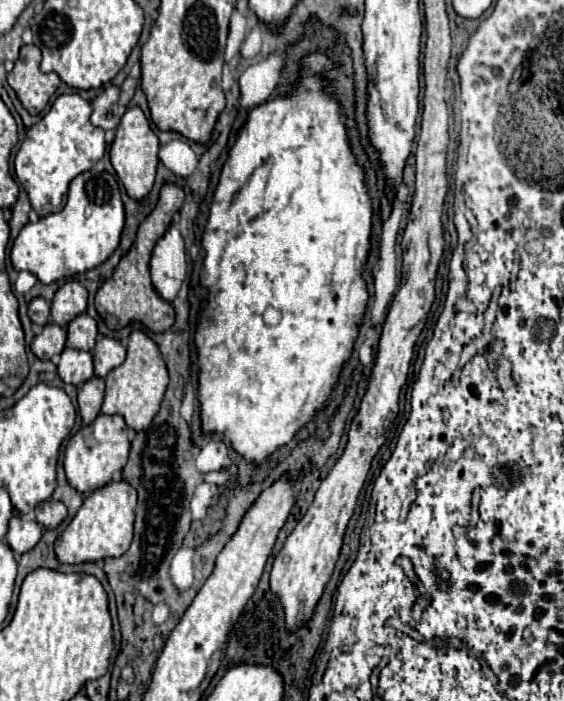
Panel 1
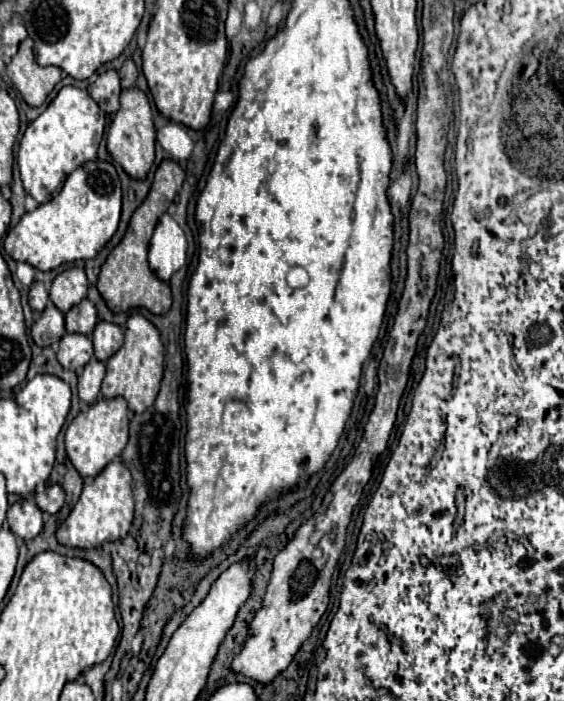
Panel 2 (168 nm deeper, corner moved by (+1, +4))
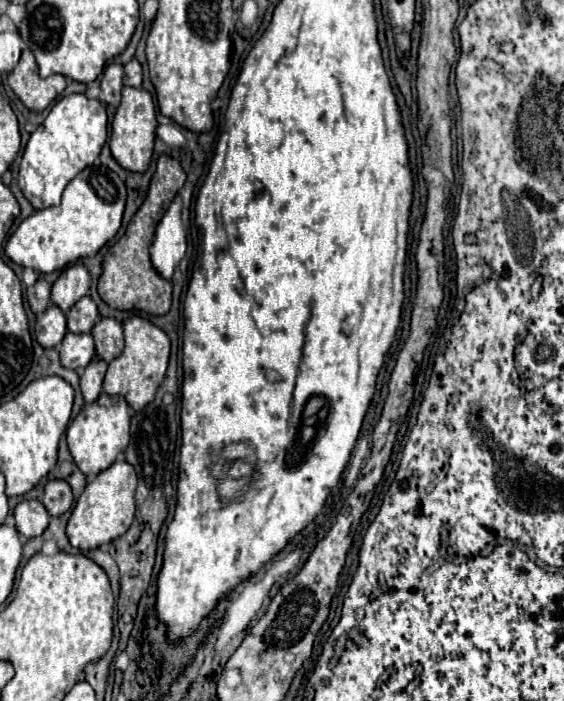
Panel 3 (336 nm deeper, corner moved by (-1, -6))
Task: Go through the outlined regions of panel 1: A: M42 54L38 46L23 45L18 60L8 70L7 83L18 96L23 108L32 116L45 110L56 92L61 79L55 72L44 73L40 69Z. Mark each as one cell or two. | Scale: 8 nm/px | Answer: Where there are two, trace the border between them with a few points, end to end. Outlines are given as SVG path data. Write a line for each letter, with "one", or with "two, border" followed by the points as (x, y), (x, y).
A: one

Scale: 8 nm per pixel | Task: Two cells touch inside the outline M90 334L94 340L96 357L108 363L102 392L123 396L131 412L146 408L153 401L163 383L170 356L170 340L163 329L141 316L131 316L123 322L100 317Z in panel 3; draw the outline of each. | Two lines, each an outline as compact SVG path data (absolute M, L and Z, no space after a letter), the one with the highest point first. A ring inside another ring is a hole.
M131 316L122 322L124 350L108 362L108 370L102 384L102 392L110 396L123 396L131 412L146 408L153 401L163 383L170 356L170 340L163 329L141 316Z
M100 317L90 334L94 340L96 357L111 362L124 350L124 331L122 322L115 318Z

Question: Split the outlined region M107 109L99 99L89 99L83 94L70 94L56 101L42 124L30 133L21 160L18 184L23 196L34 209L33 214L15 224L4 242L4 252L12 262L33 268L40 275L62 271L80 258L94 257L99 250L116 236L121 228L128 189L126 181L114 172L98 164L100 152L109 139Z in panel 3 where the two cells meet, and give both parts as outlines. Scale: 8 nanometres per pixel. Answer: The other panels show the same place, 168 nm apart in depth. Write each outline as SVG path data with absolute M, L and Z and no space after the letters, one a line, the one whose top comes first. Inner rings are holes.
M70 94L56 101L55 106L51 108L49 115L43 119L42 124L30 133L29 142L25 146L23 159L21 160L18 177L18 184L23 196L29 201L34 210L42 210L42 208L50 208L61 203L63 191L67 184L89 165L97 164L100 152L109 139L109 131L107 129L107 109L99 99L89 99L83 94Z
M98 163L89 165L67 184L61 203L34 210L31 216L15 224L3 250L12 262L33 268L41 276L62 271L80 258L94 257L121 228L127 195L126 181L114 170Z

